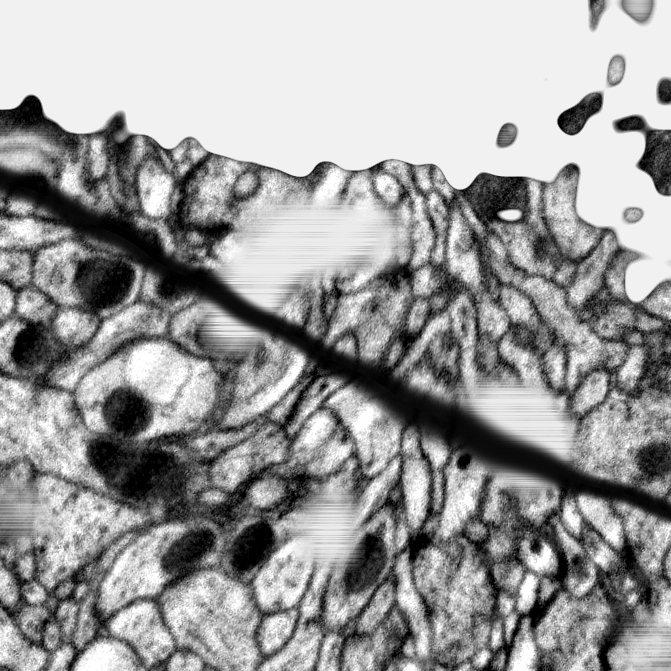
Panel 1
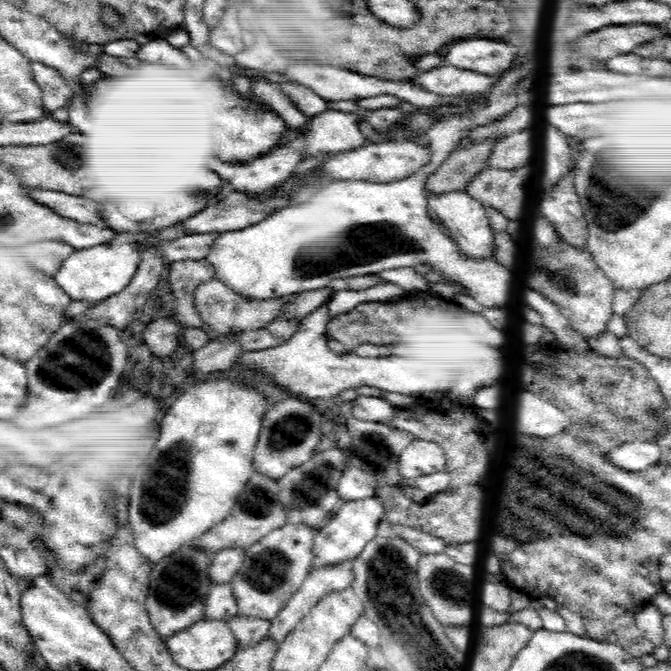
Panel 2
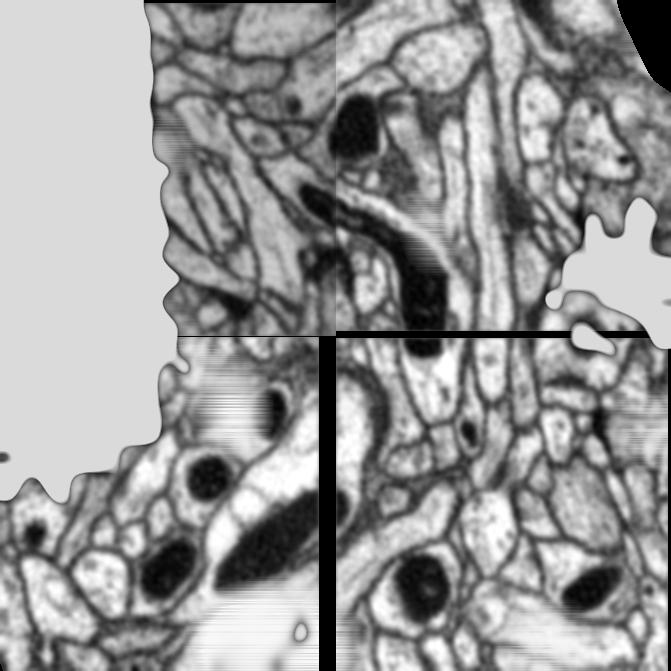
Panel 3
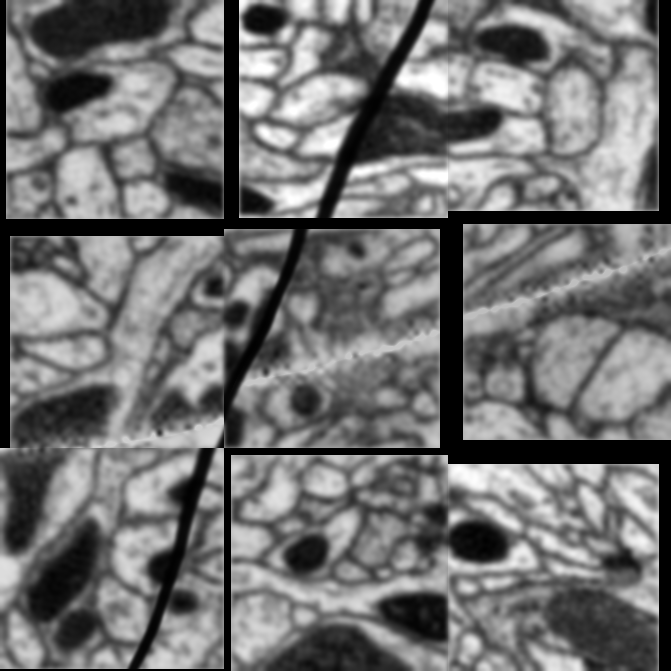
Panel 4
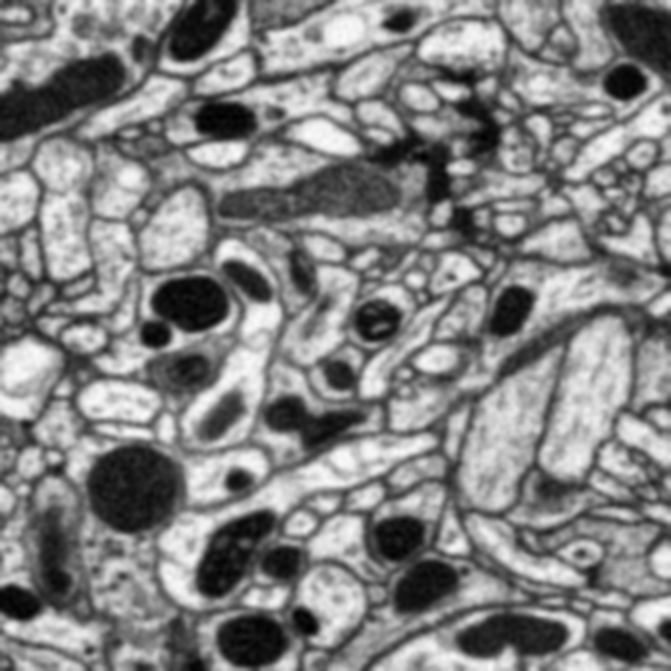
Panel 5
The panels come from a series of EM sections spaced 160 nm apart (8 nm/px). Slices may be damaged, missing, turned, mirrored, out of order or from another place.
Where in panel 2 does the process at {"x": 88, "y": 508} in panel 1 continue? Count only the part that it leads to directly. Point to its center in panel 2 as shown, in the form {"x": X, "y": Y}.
{"x": 22, "y": 486}

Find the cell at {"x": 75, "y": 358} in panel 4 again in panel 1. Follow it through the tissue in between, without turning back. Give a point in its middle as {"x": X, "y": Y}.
{"x": 139, "y": 623}

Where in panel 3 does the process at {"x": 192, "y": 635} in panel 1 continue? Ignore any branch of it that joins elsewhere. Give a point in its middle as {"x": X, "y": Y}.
{"x": 499, "y": 614}

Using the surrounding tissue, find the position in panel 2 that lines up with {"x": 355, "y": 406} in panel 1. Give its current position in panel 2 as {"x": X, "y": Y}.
{"x": 248, "y": 288}

